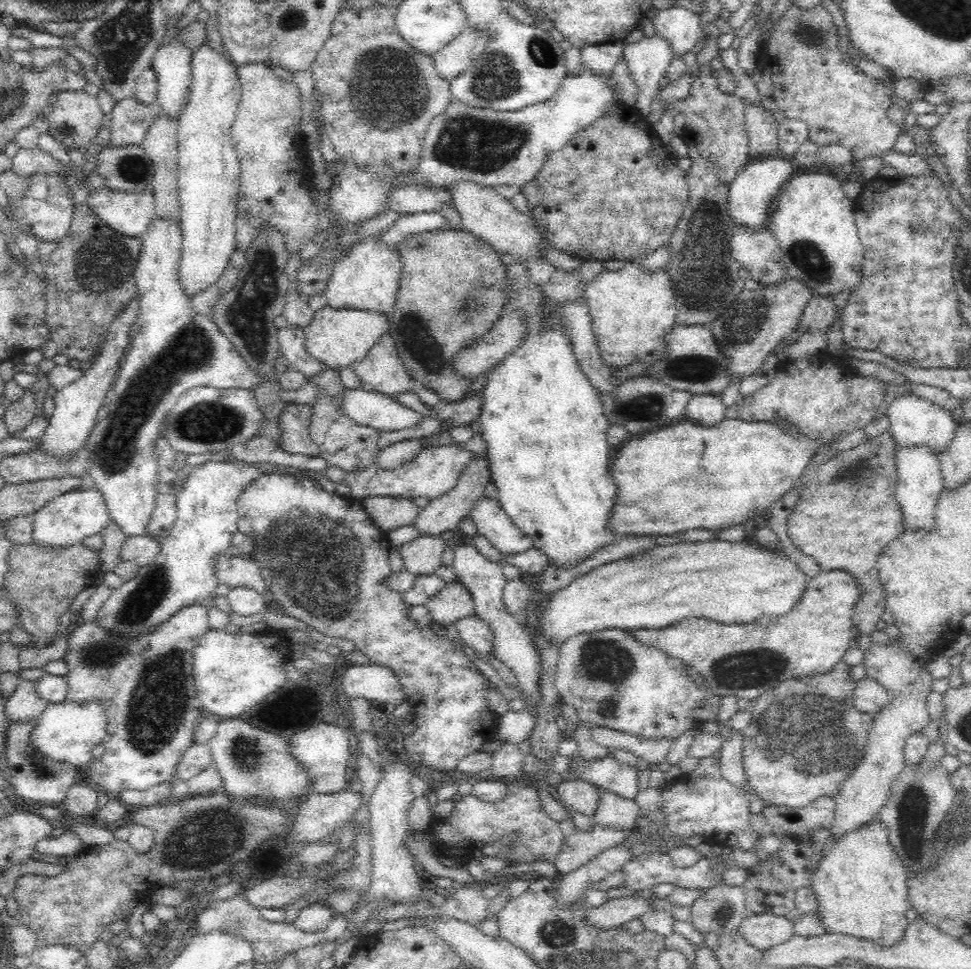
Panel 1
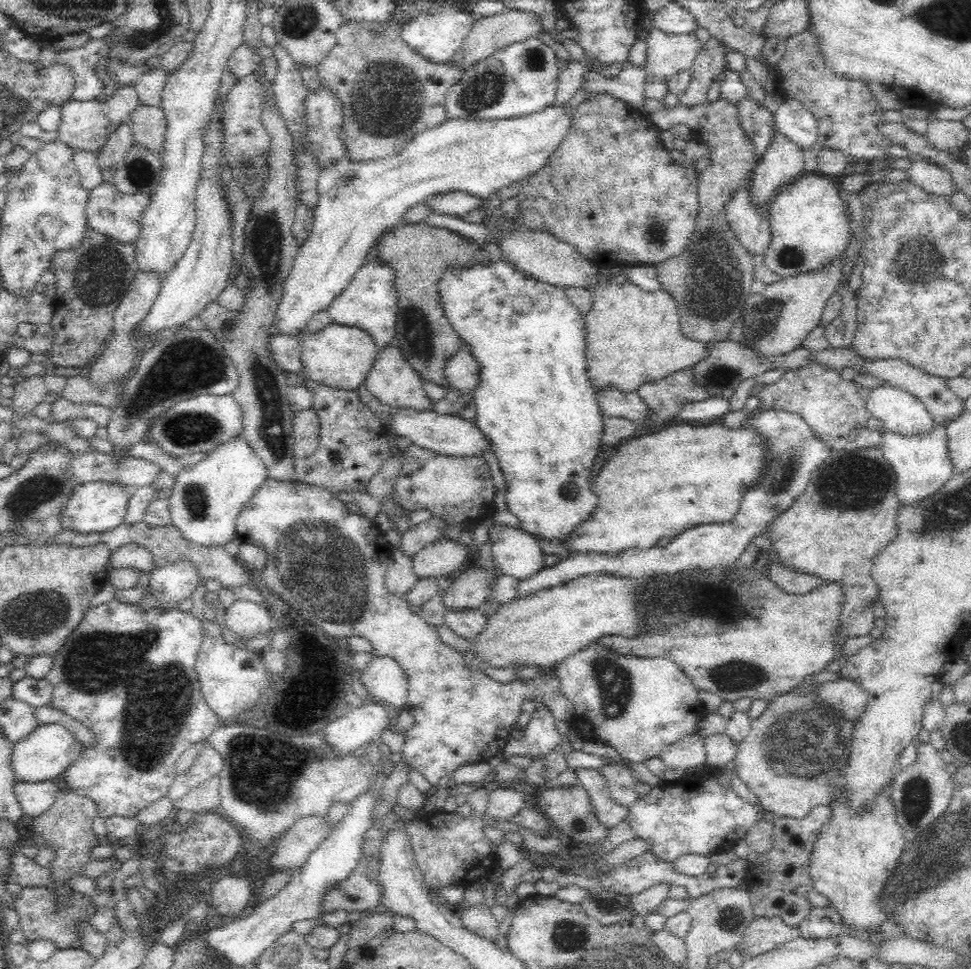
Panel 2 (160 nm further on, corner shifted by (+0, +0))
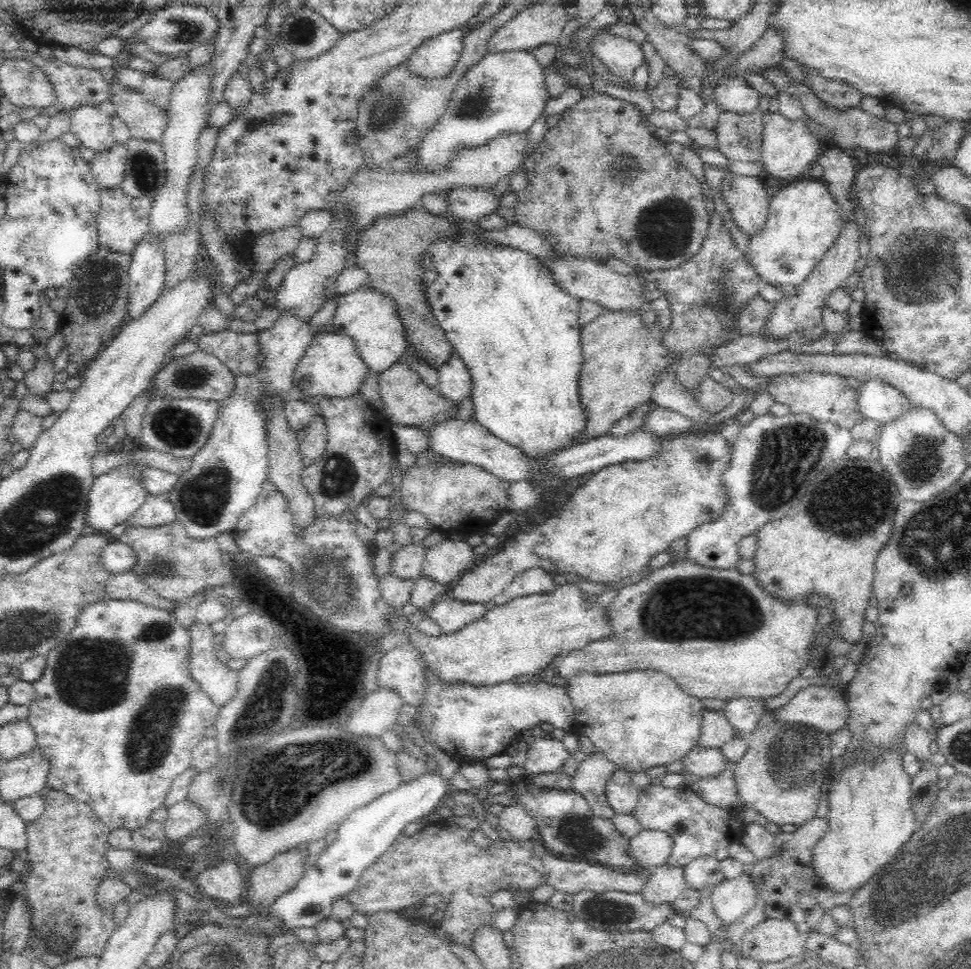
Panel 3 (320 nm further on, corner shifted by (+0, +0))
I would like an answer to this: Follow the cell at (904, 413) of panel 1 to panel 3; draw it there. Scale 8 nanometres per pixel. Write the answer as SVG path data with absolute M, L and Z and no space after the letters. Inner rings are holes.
M869 380L858 392L858 408L863 418L881 425L901 419L913 408L906 396L881 380Z

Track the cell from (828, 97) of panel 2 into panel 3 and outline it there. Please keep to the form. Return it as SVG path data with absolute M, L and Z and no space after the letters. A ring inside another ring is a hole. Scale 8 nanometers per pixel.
M798 63L798 68L802 68L802 72L806 74L807 85L823 106L838 112L861 107L865 96L860 90L846 84L845 81L826 80L818 71Z

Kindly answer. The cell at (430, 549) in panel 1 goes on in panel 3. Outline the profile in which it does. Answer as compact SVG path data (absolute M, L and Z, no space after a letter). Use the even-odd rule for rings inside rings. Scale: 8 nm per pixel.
M444 540L432 545L425 554L421 576L431 578L449 588L473 569L475 554L466 541Z

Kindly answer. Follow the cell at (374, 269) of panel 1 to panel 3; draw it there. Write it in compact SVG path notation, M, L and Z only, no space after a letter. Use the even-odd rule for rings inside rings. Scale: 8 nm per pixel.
M362 284L354 292L337 296L336 312L331 326L334 333L341 333L356 340L358 351L371 374L378 374L394 361L404 358L407 348L405 333L394 298L379 292L370 284Z

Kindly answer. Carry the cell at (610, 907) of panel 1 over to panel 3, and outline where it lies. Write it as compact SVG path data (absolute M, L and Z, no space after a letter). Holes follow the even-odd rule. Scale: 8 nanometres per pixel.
M664 864L653 868L653 875L640 894L648 904L672 904L687 887L682 867Z

